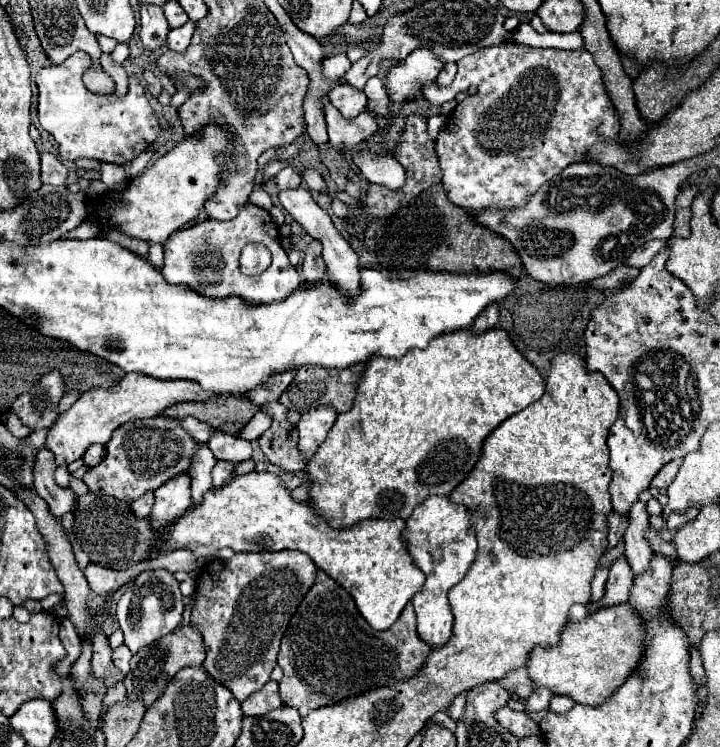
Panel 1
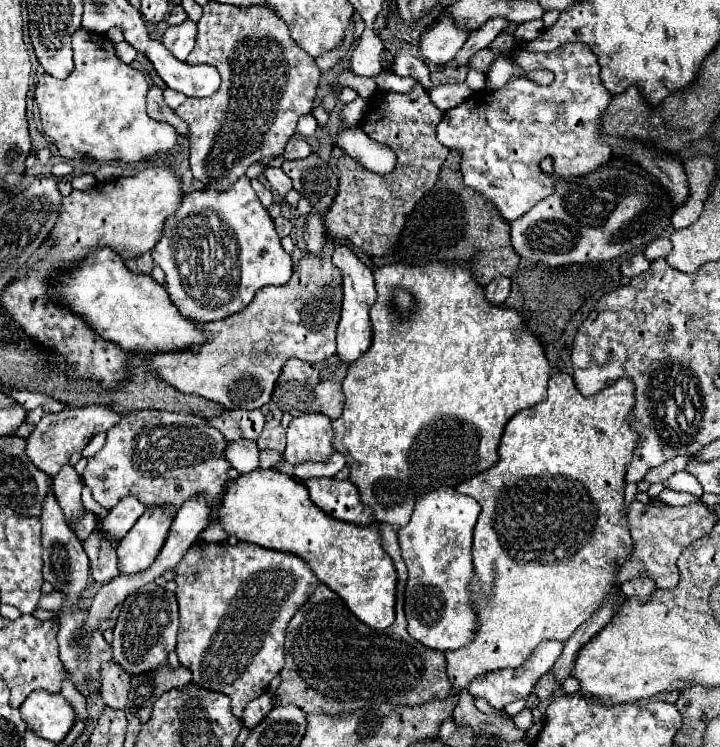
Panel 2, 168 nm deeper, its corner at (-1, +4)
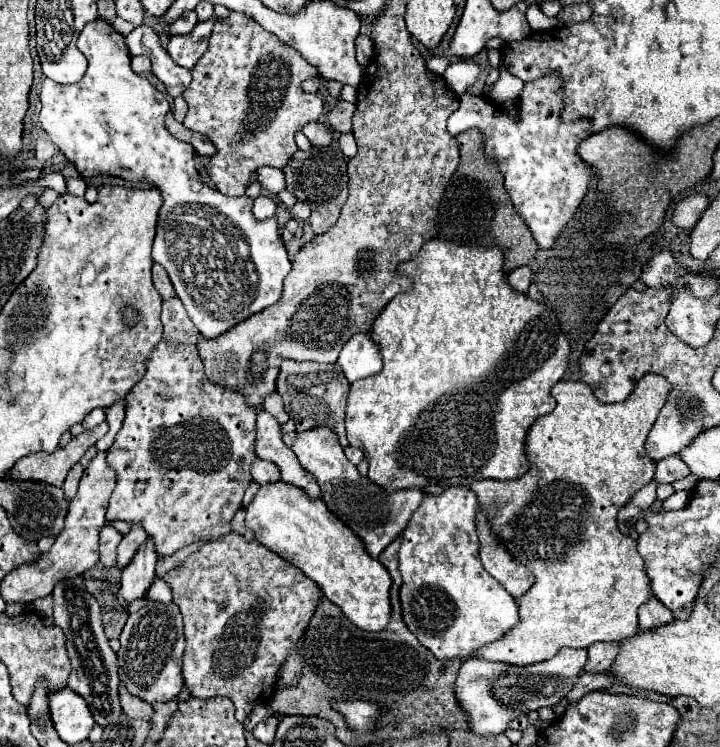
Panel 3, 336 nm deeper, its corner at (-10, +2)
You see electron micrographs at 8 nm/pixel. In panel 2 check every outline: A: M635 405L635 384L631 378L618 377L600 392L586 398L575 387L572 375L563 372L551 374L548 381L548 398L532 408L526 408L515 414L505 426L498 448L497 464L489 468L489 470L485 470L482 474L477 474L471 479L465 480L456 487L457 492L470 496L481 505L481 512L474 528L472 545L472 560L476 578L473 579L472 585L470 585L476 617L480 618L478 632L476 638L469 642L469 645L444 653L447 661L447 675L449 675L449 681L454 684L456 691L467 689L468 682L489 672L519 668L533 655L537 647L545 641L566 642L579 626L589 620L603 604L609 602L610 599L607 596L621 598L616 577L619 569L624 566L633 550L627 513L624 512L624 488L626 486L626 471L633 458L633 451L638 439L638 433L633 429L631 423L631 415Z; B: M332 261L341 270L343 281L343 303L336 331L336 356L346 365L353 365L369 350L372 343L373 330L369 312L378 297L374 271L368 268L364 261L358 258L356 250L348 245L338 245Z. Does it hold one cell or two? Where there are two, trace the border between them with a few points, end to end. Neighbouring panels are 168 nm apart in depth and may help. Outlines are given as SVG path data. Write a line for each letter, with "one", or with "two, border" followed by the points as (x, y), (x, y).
A: one
B: one

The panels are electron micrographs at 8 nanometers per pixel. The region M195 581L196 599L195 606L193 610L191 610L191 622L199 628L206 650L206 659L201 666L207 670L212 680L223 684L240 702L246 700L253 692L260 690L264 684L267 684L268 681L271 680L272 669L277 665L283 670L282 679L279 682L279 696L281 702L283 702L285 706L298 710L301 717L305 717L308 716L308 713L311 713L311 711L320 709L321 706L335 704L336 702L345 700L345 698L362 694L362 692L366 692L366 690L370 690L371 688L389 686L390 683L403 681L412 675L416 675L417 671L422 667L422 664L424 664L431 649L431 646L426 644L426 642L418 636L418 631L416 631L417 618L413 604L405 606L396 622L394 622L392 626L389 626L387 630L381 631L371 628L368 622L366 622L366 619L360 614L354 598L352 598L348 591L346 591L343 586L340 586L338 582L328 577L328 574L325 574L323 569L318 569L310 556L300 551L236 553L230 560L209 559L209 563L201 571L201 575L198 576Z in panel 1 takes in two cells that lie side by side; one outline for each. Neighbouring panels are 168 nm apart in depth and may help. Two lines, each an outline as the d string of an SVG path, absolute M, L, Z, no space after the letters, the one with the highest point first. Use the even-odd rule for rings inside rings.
M300 551L236 553L230 560L209 559L195 580L196 599L191 622L199 628L206 650L206 659L201 666L212 680L228 688L238 701L246 700L271 680L282 637L304 595L314 584L317 570L312 558Z
M323 569L317 570L314 584L288 623L277 655L277 666L283 670L281 702L305 717L321 706L416 675L431 649L418 636L416 623L413 604L408 604L387 630L371 628L348 591Z

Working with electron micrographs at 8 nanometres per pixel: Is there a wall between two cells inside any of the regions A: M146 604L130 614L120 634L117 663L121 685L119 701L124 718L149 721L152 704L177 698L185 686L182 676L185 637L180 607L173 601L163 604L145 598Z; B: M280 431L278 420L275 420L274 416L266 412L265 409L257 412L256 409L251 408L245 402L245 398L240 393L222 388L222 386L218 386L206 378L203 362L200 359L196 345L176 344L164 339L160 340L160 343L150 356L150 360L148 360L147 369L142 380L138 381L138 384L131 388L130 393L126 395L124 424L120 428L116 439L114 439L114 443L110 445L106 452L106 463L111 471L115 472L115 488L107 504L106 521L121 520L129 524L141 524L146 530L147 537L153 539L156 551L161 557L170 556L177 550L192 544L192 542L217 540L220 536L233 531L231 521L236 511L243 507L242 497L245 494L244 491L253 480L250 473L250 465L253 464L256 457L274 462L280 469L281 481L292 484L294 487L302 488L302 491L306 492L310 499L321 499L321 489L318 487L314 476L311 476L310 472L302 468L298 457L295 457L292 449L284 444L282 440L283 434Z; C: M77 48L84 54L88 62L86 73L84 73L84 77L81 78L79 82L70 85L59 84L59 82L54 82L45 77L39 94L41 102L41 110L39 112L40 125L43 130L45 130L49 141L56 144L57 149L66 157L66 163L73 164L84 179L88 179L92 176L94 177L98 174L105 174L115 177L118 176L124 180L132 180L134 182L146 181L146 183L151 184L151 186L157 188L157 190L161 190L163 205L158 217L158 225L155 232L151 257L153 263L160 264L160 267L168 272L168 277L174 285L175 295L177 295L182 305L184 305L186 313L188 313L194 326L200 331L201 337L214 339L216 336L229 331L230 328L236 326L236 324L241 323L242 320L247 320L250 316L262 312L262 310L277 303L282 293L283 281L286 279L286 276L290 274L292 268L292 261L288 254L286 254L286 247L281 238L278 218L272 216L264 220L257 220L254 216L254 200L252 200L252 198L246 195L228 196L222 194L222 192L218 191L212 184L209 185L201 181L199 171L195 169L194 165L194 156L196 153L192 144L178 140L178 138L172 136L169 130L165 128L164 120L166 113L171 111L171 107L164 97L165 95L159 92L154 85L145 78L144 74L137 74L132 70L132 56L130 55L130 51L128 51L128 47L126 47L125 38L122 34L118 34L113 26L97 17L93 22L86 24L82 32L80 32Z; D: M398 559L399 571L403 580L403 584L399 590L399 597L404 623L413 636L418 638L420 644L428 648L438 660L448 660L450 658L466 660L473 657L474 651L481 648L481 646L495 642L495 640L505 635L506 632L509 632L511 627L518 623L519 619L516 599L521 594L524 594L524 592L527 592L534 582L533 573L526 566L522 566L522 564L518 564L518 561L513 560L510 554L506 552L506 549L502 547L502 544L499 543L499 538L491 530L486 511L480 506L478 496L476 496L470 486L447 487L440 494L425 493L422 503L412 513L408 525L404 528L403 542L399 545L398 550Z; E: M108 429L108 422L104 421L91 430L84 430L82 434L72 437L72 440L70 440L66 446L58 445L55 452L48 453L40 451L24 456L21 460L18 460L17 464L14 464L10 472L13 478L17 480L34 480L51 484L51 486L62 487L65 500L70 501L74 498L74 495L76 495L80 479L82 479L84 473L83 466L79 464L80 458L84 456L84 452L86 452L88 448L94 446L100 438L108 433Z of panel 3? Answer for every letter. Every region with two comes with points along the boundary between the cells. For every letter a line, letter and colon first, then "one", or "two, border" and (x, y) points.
A: two, border (121, 685), (131, 694), (137, 695), (151, 704)
B: two, border (256, 411), (254, 453), (257, 456)
C: one
D: two, border (481, 507), (475, 514), (476, 531), (479, 539), (478, 553), (481, 564), (515, 599)
E: two, border (78, 463), (66, 474), (62, 486)

